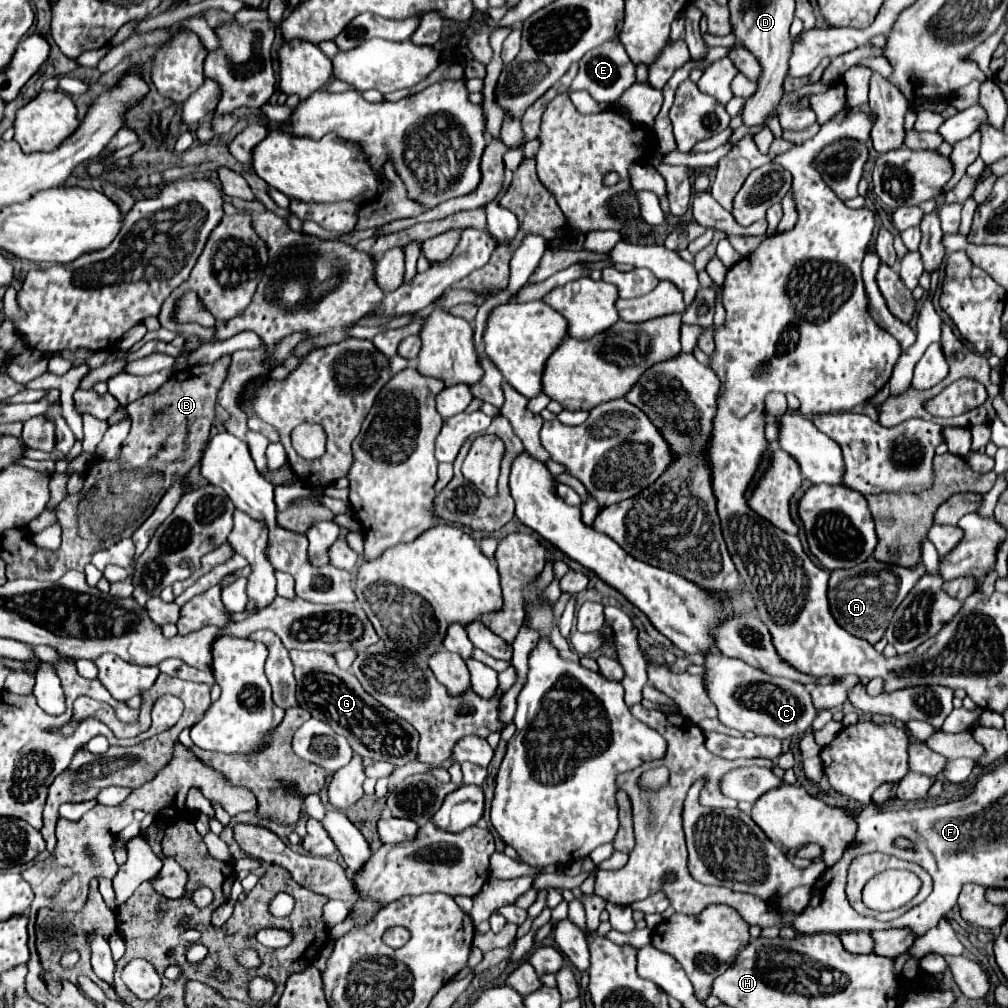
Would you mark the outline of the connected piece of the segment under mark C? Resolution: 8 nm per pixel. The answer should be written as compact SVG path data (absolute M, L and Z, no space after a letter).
M710 653L704 657L704 669L706 671L702 679L712 703L718 707L720 721L742 733L754 731L756 735L772 735L778 739L786 739L808 731L818 713L812 705L810 693L804 689L802 683L772 677L764 671L746 665L740 659Z

